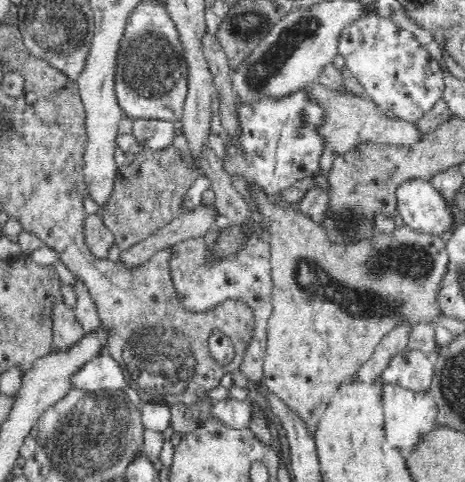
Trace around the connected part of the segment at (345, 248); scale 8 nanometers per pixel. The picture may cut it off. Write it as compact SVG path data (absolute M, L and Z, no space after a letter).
M250 190L250 194L257 205L259 213L263 216L265 224L267 224L267 239L271 244L272 312L268 318L268 346L266 346L266 356L263 357L264 384L270 392L276 394L292 411L307 422L307 427L313 435L319 419L327 408L328 400L336 388L342 382L356 375L357 371L371 358L381 338L389 331L392 331L392 328L400 320L406 320L407 318L414 325L434 325L433 320L441 315L436 308L436 290L440 288L441 277L444 276L446 266L448 266L445 237L418 232L404 225L402 227L395 226L390 232L374 230L370 237L362 238L362 240L331 240L323 225L314 222L300 209L281 207L273 202L272 197L262 195L260 191Z

